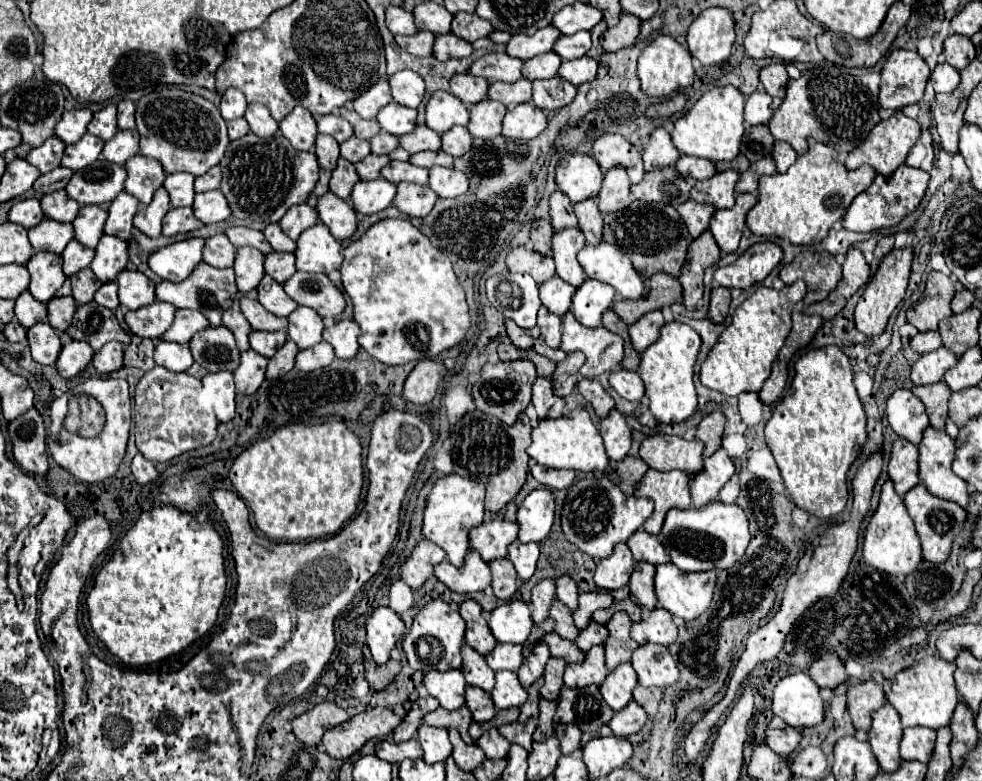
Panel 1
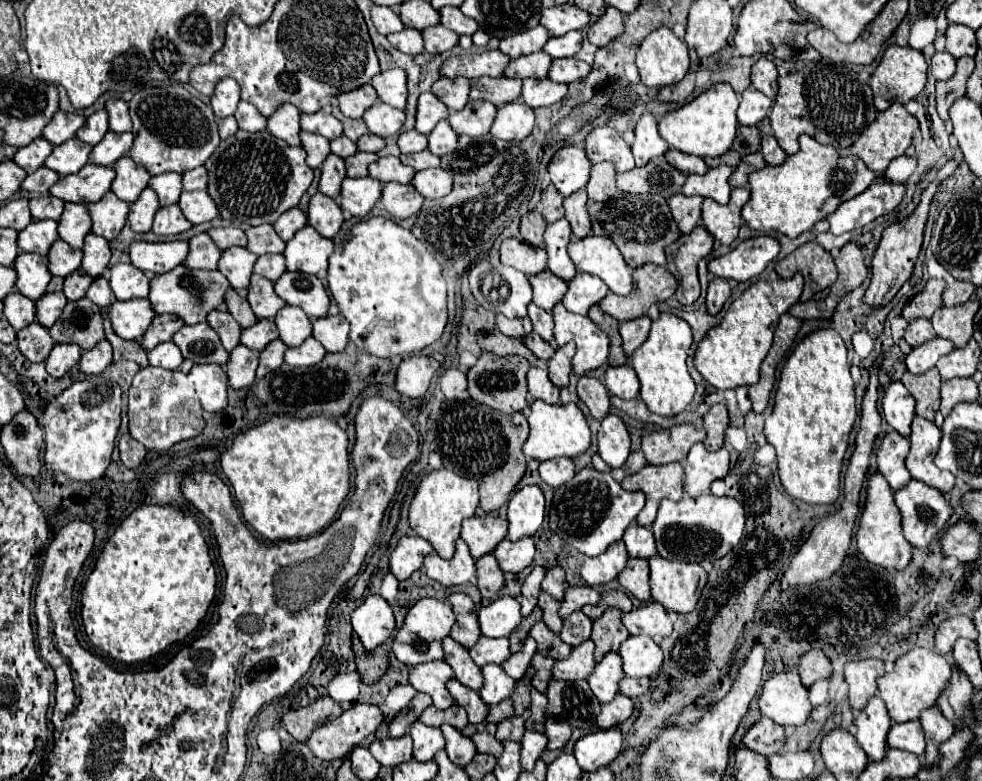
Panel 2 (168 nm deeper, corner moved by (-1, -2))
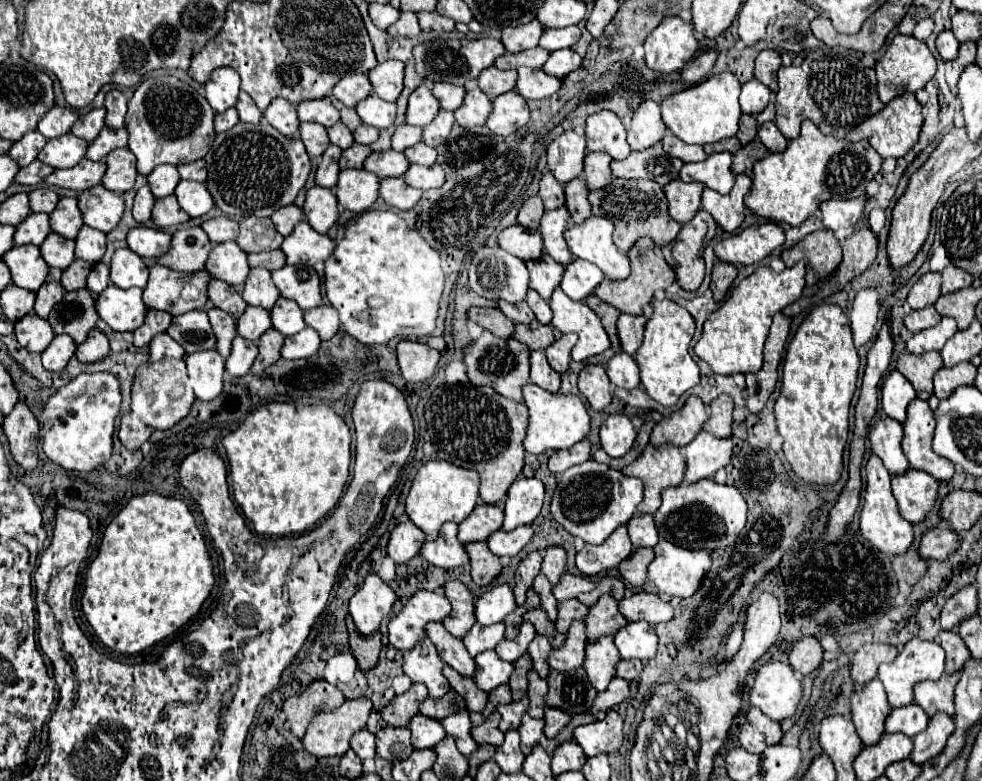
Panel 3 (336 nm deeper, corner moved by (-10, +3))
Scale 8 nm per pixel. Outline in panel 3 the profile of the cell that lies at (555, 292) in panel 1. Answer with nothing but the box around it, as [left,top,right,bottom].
[528,255,564,301]

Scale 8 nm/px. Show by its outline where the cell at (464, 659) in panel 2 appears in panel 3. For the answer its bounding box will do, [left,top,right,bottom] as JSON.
[426,623,474,677]

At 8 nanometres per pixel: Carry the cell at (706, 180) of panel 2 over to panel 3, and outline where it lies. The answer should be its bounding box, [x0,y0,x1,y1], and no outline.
[680,153,734,195]

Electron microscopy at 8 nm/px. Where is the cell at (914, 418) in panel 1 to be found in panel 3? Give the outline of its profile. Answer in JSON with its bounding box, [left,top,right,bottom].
[882,371,916,423]

